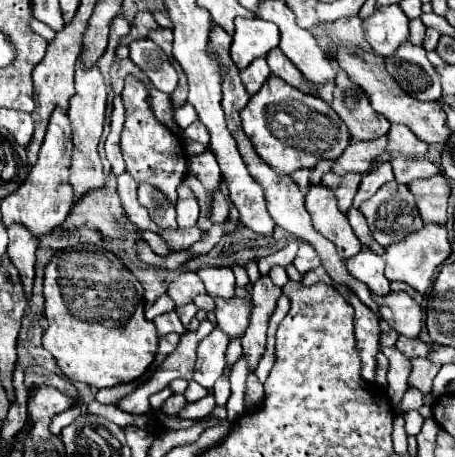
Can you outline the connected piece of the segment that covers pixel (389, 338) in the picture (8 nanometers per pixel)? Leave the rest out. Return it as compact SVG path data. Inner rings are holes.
M380 319L380 329L382 329L380 347L394 347L396 345L396 339L398 339L398 333L384 319Z

